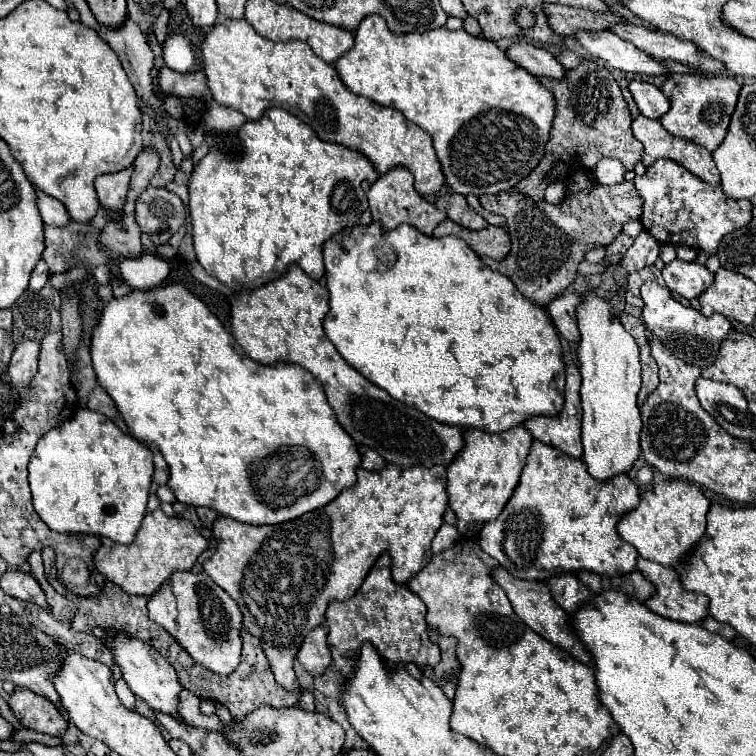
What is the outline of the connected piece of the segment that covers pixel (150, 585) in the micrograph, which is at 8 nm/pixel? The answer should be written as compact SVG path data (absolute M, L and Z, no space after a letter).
M154 510L144 516L142 526L132 544L122 546L110 538L102 538L100 550L94 554L96 568L128 594L152 596L162 588L166 580L178 570L192 570L198 556L208 550L206 538L194 528L192 522L182 518L170 518L162 510Z

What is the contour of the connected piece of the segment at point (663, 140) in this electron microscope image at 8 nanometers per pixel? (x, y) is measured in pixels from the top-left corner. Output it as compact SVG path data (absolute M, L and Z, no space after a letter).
M644 116L634 118L632 130L636 140L640 140L644 146L642 162L646 166L654 164L654 160L658 158L668 158L684 166L688 172L692 172L700 180L708 184L720 184L720 176L714 166L712 154L702 146L690 144L688 140L680 140L672 136L670 132L666 132L666 128L662 128L658 120L650 120Z

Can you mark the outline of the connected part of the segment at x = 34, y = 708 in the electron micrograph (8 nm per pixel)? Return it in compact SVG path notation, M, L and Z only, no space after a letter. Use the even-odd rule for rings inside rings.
M14 688L8 704L14 716L28 730L36 730L50 736L60 736L66 732L68 722L62 712L48 698L38 696L28 688Z

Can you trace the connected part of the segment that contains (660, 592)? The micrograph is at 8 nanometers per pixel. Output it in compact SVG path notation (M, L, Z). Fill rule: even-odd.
M640 558L638 570L656 586L656 594L646 600L646 606L652 612L688 624L698 624L708 616L708 598L684 590L680 574L674 568Z

